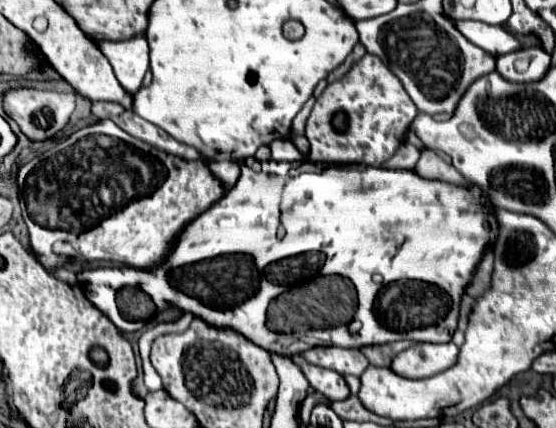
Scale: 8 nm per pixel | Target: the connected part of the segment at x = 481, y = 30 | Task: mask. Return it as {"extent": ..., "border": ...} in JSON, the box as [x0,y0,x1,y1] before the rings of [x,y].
{"extent":[457,22,519,56],"border":[[[457,22],[457,28],[479,48],[493,56],[517,50],[519,42],[503,26],[487,26],[481,22]]]}

